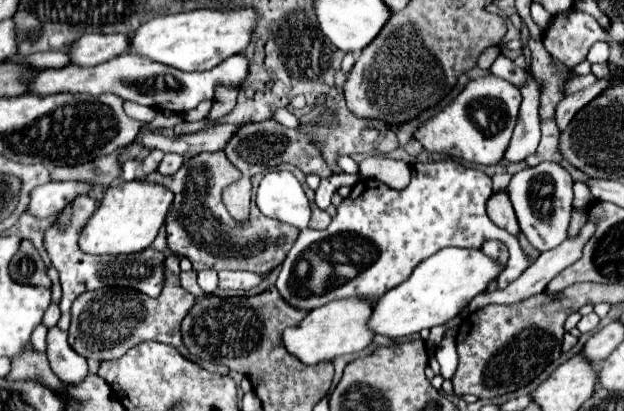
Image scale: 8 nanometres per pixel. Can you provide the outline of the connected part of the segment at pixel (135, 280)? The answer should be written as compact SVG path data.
M79 196L73 202L73 220L71 226L65 230L59 230L55 224L47 228L45 232L45 248L49 252L51 264L57 268L59 278L61 278L62 298L59 308L61 308L61 320L57 324L59 330L69 328L69 310L73 300L83 294L85 290L99 290L101 286L129 286L135 288L143 294L149 294L151 298L157 298L163 288L165 280L165 270L163 270L163 260L165 256L157 250L143 250L137 254L129 254L129 258L117 258L117 256L91 256L79 250L77 238L89 216L95 212L95 200L89 196Z

